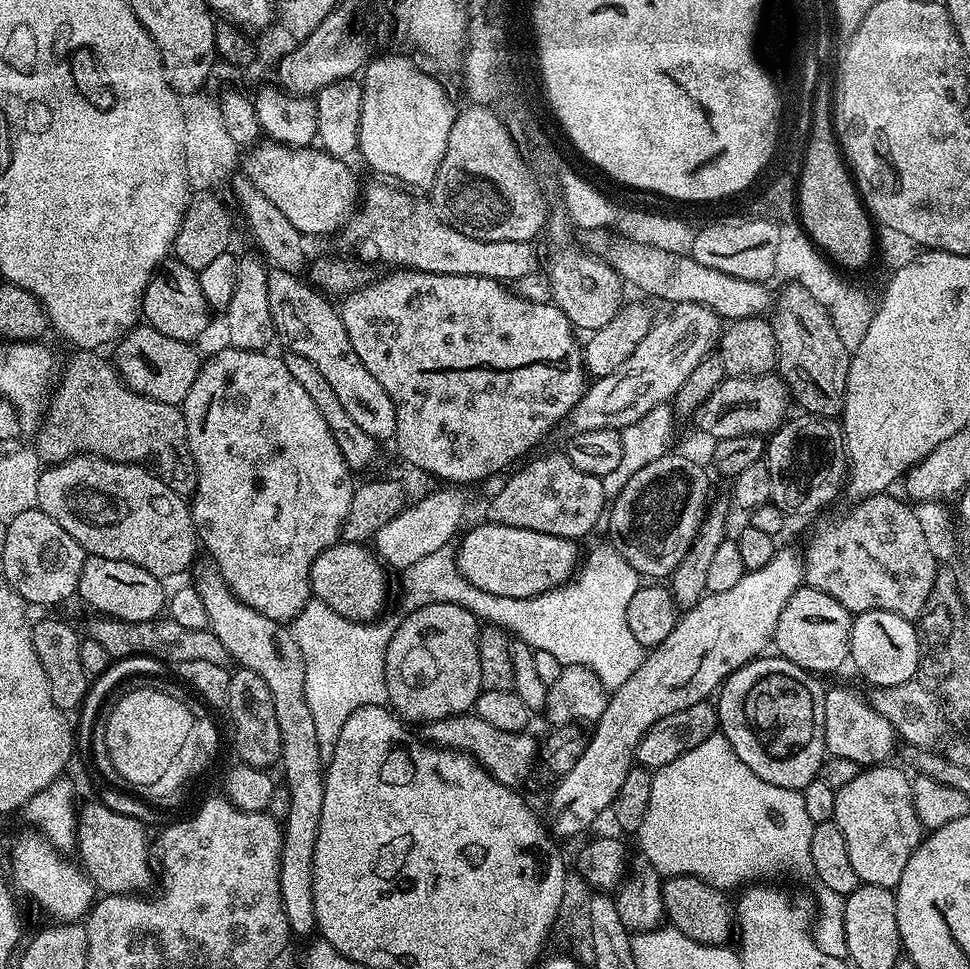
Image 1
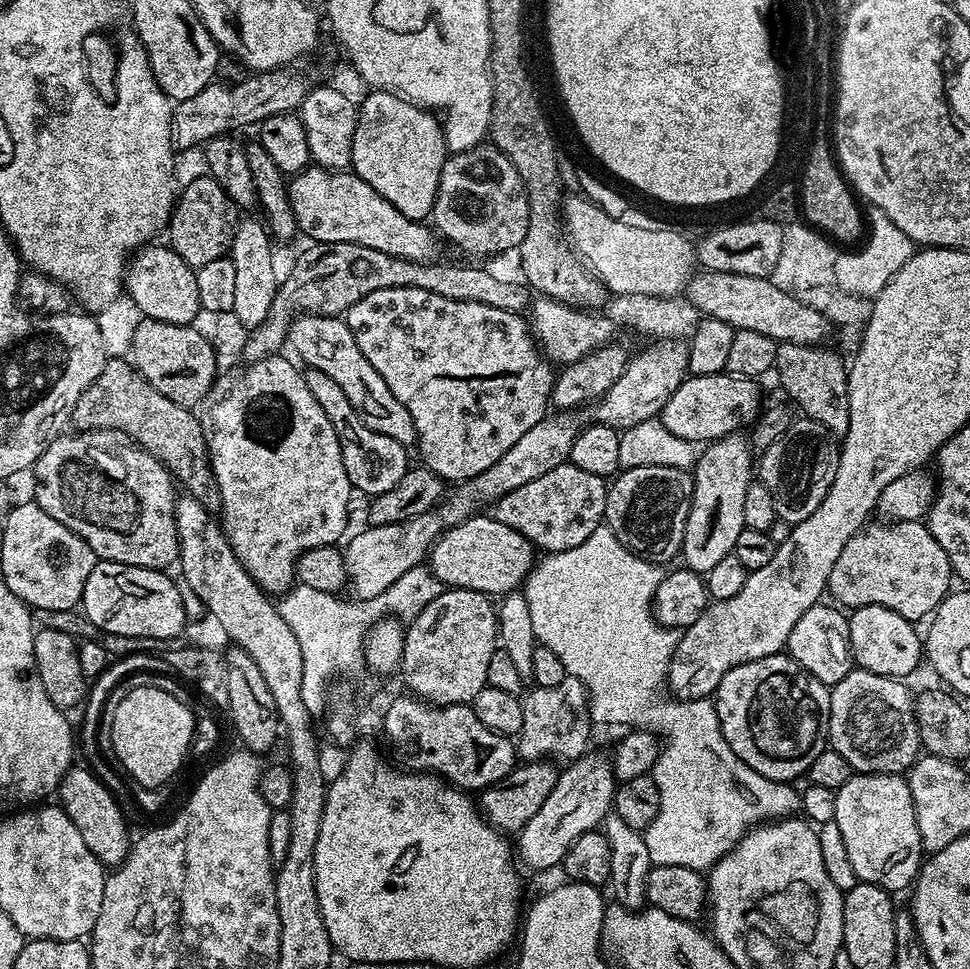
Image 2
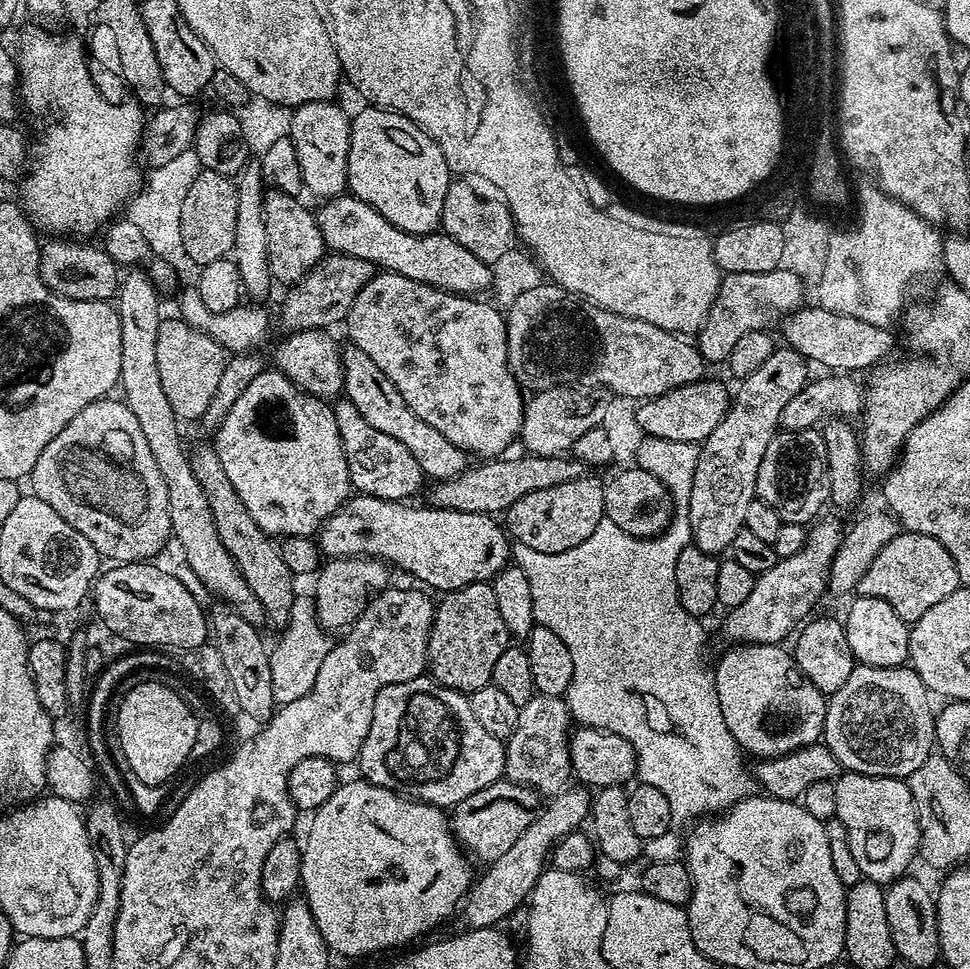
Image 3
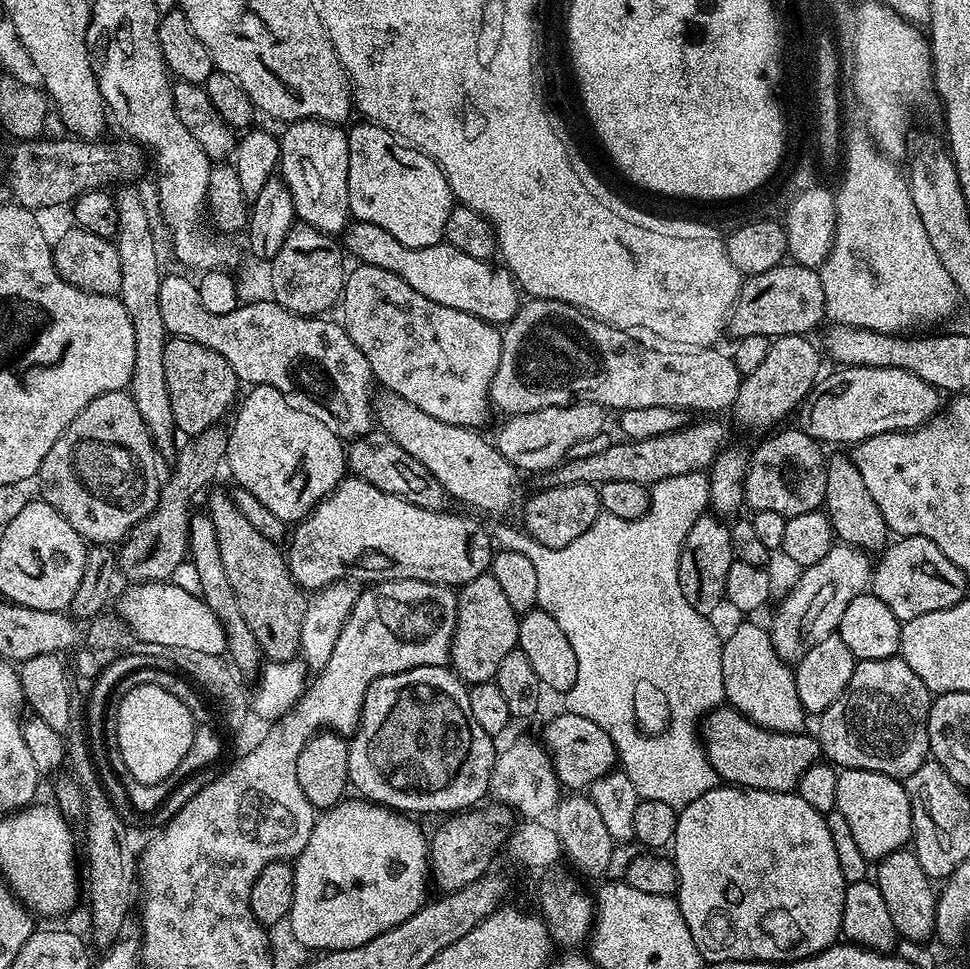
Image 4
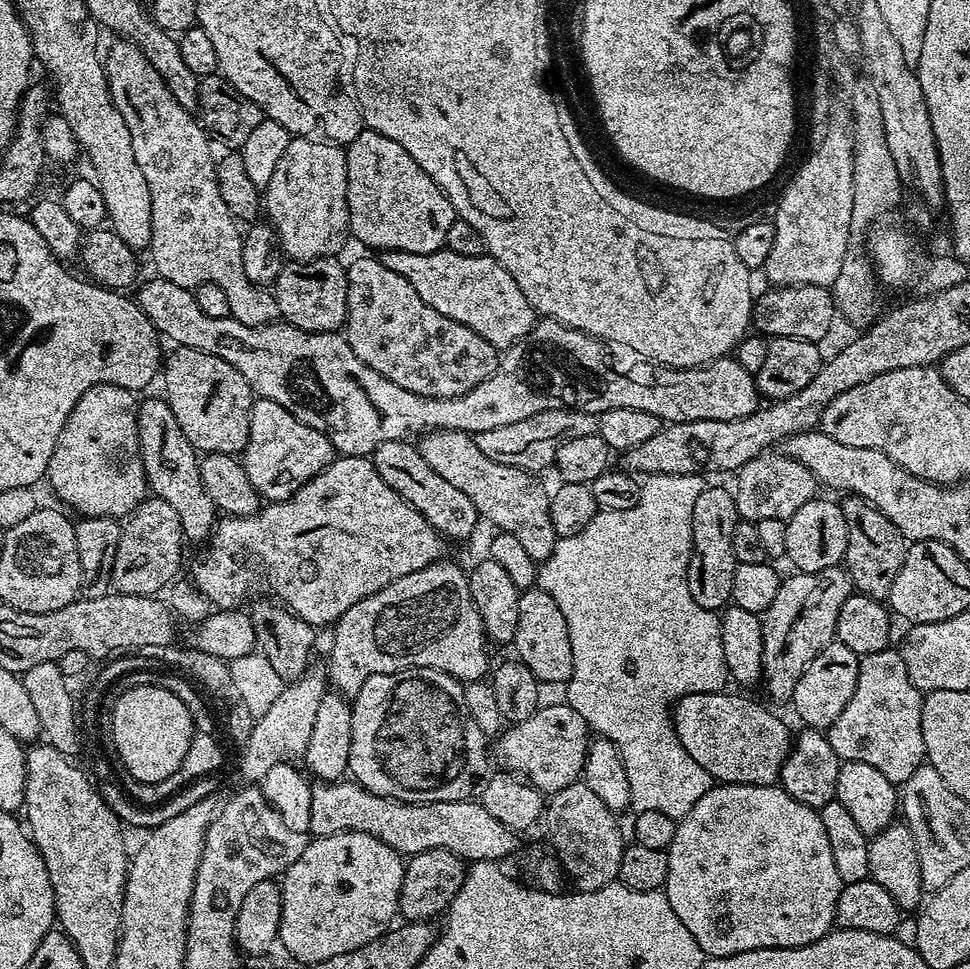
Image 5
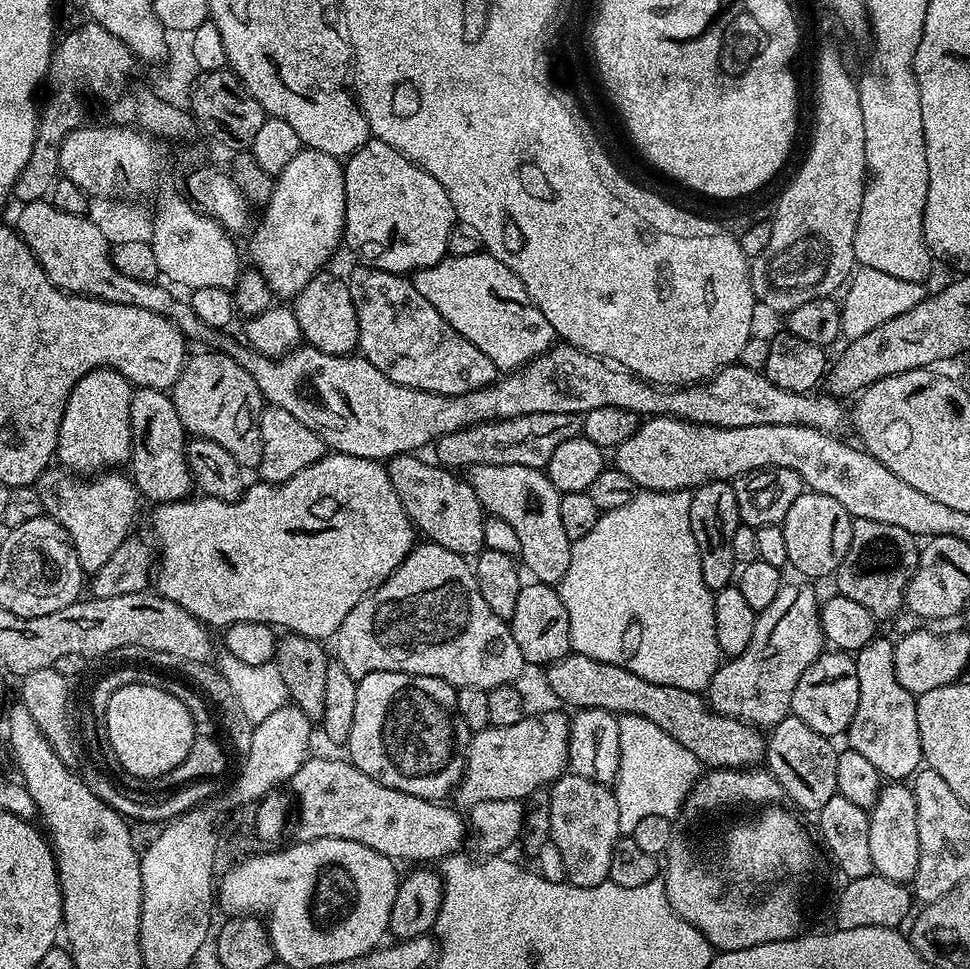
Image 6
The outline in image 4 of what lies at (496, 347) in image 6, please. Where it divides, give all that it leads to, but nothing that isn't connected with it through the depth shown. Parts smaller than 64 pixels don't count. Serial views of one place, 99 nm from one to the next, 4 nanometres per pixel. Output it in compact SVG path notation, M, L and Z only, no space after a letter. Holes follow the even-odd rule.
M356 222L343 233L342 244L349 257L357 256L355 259L359 263L378 266L382 270L390 270L390 274L398 274L398 278L418 290L418 294L426 294L430 302L474 314L488 324L503 326L520 309L522 293L507 268L495 268L495 263L470 258L470 254L462 254L462 250L450 243L441 242L421 248L402 246L398 238L386 234L386 230L380 226Z

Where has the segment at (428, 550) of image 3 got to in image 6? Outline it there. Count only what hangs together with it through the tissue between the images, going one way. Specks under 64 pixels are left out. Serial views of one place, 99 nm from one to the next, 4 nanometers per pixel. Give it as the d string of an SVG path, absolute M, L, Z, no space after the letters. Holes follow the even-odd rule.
M332 452L326 454L318 462L314 462L310 466L306 466L306 470L302 470L298 474L294 474L294 478L290 478L281 484L265 484L263 482L249 483L241 494L240 499L236 501L219 501L218 498L197 495L195 498L186 500L171 500L169 504L156 504L152 512L152 532L156 535L156 540L160 543L160 552L158 548L158 567L154 572L154 588L159 595L165 596L166 599L172 600L175 604L180 604L194 618L198 618L201 624L211 626L213 629L227 630L232 624L241 624L242 622L258 622L259 624L271 624L277 629L283 630L285 633L296 632L299 636L305 636L311 640L319 640L321 642L335 637L337 630L342 626L342 622L346 618L346 614L350 614L350 610L354 610L354 606L358 606L358 602L362 602L362 598L368 593L373 592L379 584L384 584L389 578L396 573L396 567L410 554L410 550L417 543L418 533L412 526L412 519L404 512L402 502L398 498L398 494L394 490L394 486L388 477L388 469L379 460L367 460L366 458L358 458L357 456L347 456L341 452Z

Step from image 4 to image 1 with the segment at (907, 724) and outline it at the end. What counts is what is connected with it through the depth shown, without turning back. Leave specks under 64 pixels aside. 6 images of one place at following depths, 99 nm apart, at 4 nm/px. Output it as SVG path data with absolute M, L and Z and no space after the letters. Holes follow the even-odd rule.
M831 688L826 691L826 726L824 727L824 746L831 755L850 758L850 762L861 766L883 765L888 755L898 745L898 737L880 711L870 703L869 697L855 692L852 688Z

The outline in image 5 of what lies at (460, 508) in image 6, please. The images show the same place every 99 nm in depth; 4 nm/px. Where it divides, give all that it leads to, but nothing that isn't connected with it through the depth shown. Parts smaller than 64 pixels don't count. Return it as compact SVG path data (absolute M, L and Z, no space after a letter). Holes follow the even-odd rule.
M408 440L382 442L372 451L370 459L382 482L386 482L386 486L390 486L390 490L398 493L407 504L414 506L414 510L418 510L418 514L422 514L422 518L426 518L441 537L449 541L464 540L475 530L478 517L474 502L470 502L470 498L466 498L466 494L462 494L462 490L455 488L451 482L446 482L442 474L430 470L415 443Z

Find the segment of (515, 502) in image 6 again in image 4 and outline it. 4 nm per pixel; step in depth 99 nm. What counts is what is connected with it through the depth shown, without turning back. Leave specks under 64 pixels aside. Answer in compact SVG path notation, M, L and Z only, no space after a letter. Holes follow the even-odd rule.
M387 390L374 396L374 420L410 458L422 462L434 478L444 487L445 493L480 512L508 512L516 500L516 476L518 469L496 449L477 429L454 426L422 414L418 406L410 406L406 398Z

